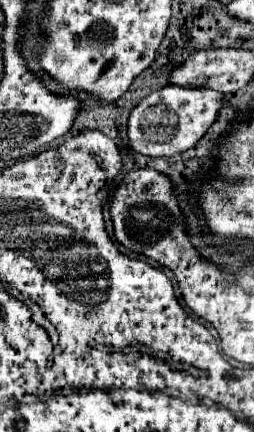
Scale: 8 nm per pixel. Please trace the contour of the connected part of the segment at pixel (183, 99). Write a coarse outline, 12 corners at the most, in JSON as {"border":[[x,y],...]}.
{"border":[[164,87],[128,119],[134,151],[170,157],[214,125],[224,93]]}

